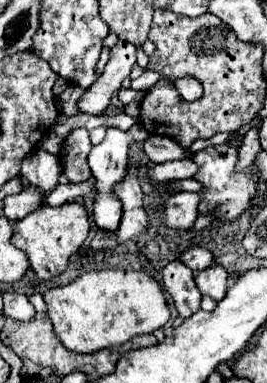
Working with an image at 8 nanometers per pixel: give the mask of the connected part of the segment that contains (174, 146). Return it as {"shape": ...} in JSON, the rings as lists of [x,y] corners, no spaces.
{"shape":[[[149,135],[143,145],[141,151],[153,161],[153,163],[165,163],[165,161],[173,161],[173,159],[183,159],[183,157],[191,157],[191,153],[187,149],[181,149],[179,143],[175,143],[169,137],[161,137],[161,135]]]}

